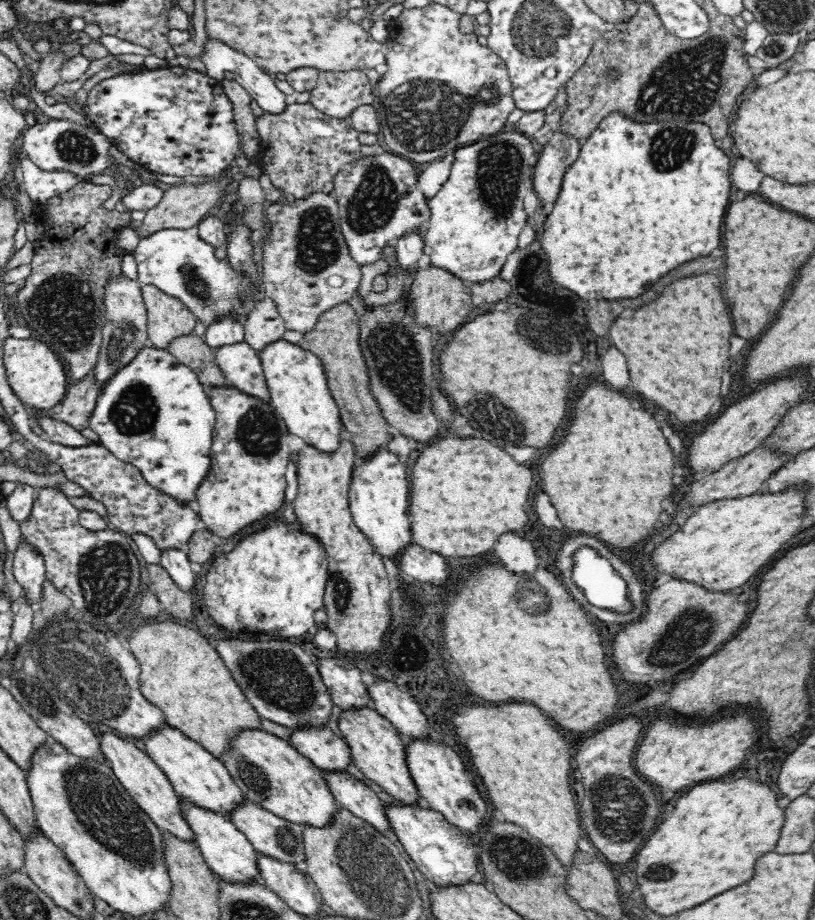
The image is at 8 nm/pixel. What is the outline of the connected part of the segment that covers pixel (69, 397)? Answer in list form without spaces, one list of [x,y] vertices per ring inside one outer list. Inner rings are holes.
[[[92,371],[85,374],[79,381],[67,386],[64,399],[50,412],[46,412],[52,419],[56,419],[72,426],[76,430],[88,428],[88,421],[98,400],[98,385]]]

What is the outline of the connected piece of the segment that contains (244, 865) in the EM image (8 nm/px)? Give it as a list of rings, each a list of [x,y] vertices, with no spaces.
[[[181,796],[180,801],[182,812],[184,812],[184,821],[191,826],[192,832],[195,834],[195,843],[202,858],[215,871],[215,874],[225,882],[232,882],[233,885],[252,884],[252,882],[264,885],[264,879],[262,879],[257,865],[258,852],[248,837],[220,814],[214,814],[200,806],[193,806],[190,801],[184,800]]]

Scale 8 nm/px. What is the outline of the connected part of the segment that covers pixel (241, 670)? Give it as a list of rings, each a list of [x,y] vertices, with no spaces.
[[[216,638],[214,647],[252,708],[262,717],[291,729],[326,726],[335,704],[320,676],[315,655],[277,638],[269,641]]]

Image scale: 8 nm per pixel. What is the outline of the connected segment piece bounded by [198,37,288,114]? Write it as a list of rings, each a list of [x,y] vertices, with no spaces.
[[[207,37],[204,46],[203,53],[201,57],[198,57],[198,60],[201,60],[206,65],[206,75],[221,81],[224,79],[224,72],[230,71],[234,74],[235,81],[249,92],[249,95],[257,101],[260,108],[264,111],[276,114],[285,110],[288,106],[286,104],[286,95],[274,85],[273,75],[260,69],[256,62],[243,52],[234,49],[234,47],[224,45],[222,41]]]

